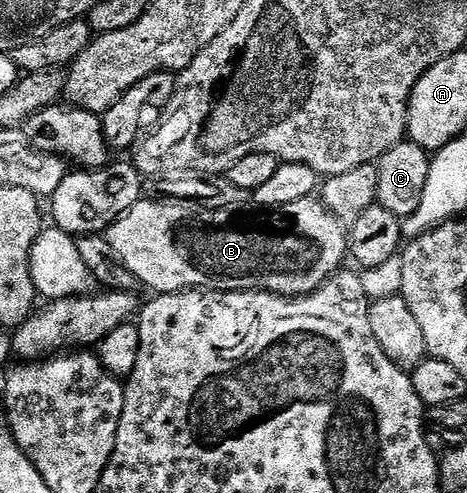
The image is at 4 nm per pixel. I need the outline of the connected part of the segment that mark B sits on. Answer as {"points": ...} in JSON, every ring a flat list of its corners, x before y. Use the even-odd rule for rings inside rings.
{"points":[[315,196,298,199,298,203,286,203,277,209,260,207,255,210,257,213,252,213,249,217,248,209,244,205,217,204,215,207,205,207,203,204,191,201,151,200,141,199,134,207,130,207,130,211,123,213,106,231,106,240,112,249,112,256,137,277,145,290,147,288,153,289,151,292,156,295,161,293,182,293,186,289,199,289,201,291,223,291,226,293,255,291,257,293,277,293,279,297,307,297,308,294,331,281,333,275,341,272,343,265,340,264,343,263,344,257,346,261,350,253,345,222,339,221,324,206,323,200,317,199]]}

